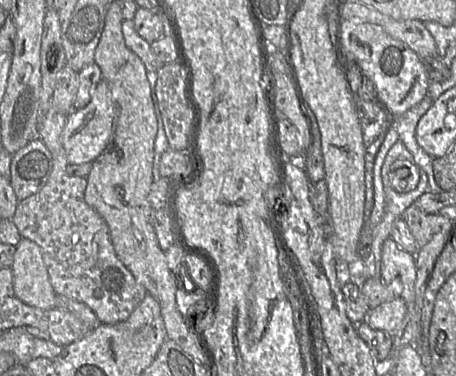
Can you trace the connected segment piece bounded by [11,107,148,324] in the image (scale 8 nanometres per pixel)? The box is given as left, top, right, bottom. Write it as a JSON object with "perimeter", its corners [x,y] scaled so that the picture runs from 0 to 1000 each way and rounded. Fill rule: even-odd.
{"perimeter":[[[114,285],[88,319],[83,367],[96,378],[114,412],[114,457],[86,511],[42,535],[24,588],[35,598],[48,633],[70,638],[90,657],[110,750],[123,782],[184,806],[224,862],[254,862],[276,854],[325,779],[257,684],[230,585],[189,540],[184,511],[191,471],[160,471],[145,455],[151,434],[136,383],[136,351],[145,324],[147,306],[125,298]]]}

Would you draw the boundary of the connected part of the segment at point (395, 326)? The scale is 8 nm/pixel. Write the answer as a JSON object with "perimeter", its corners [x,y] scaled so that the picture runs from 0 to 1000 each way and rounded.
{"perimeter":[[[868,793],[811,822],[800,856],[816,875],[864,886],[879,875],[893,832],[890,801],[884,793]]]}

